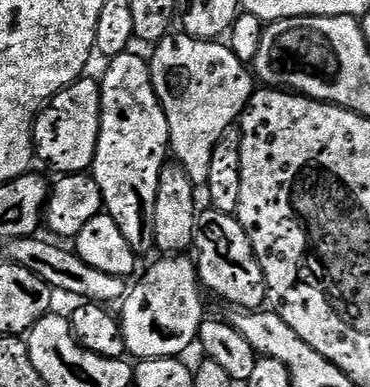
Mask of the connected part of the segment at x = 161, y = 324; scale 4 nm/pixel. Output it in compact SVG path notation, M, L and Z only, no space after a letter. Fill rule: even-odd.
M184 254L160 256L157 259L144 275L141 273L135 279L136 287L133 290L131 287L125 293L119 307L121 310L118 310L125 351L133 354L131 357L136 360L184 356L191 346L197 345L200 325L206 320L205 295L195 261Z

